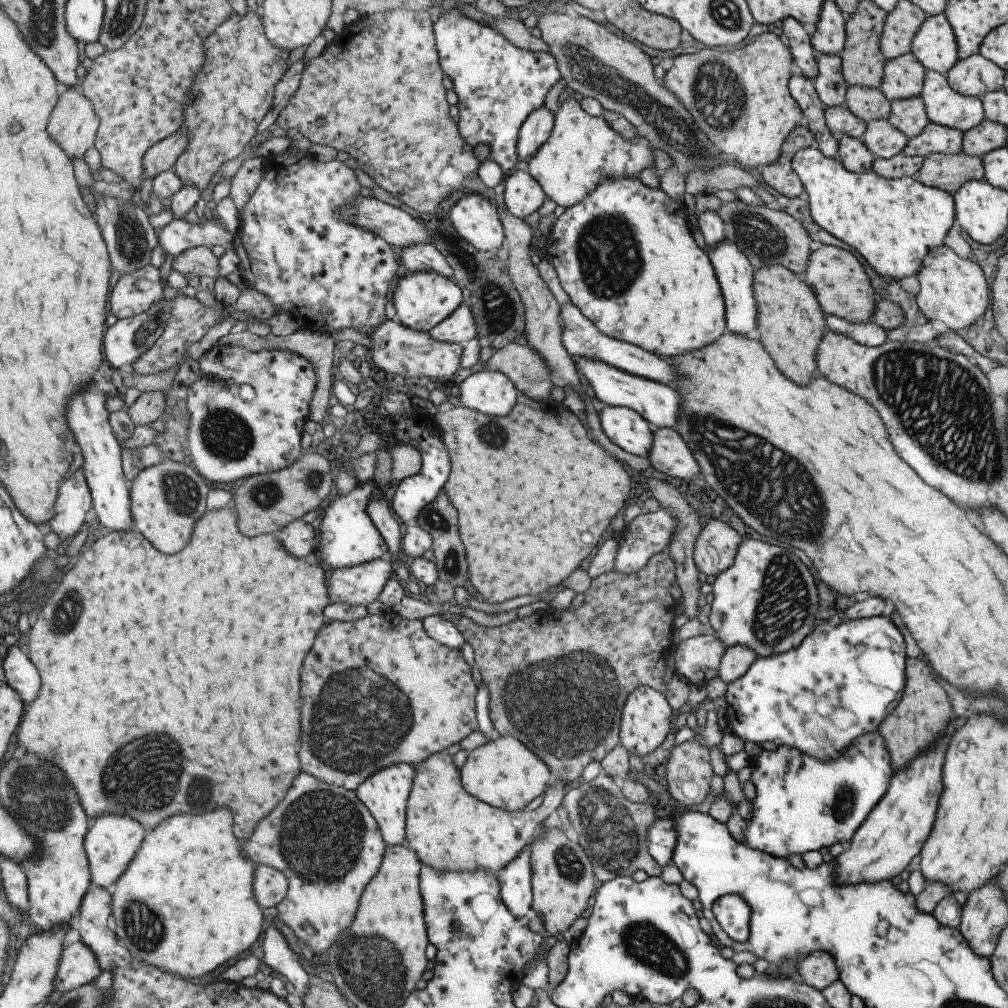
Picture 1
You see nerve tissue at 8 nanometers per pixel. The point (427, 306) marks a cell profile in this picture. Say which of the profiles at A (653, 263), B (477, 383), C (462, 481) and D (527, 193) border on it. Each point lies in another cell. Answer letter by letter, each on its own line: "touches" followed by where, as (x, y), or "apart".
A: apart
B: apart
C: apart
D: apart

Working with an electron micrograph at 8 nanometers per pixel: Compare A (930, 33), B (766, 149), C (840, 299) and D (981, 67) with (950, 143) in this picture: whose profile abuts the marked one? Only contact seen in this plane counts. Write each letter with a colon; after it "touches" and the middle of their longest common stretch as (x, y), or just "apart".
A: apart
B: apart
C: apart
D: apart

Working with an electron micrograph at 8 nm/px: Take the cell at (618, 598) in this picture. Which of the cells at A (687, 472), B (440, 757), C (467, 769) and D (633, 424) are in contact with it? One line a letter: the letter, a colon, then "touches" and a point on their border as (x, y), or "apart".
A: apart
B: touches (565, 780)
C: touches (530, 751)
D: apart

